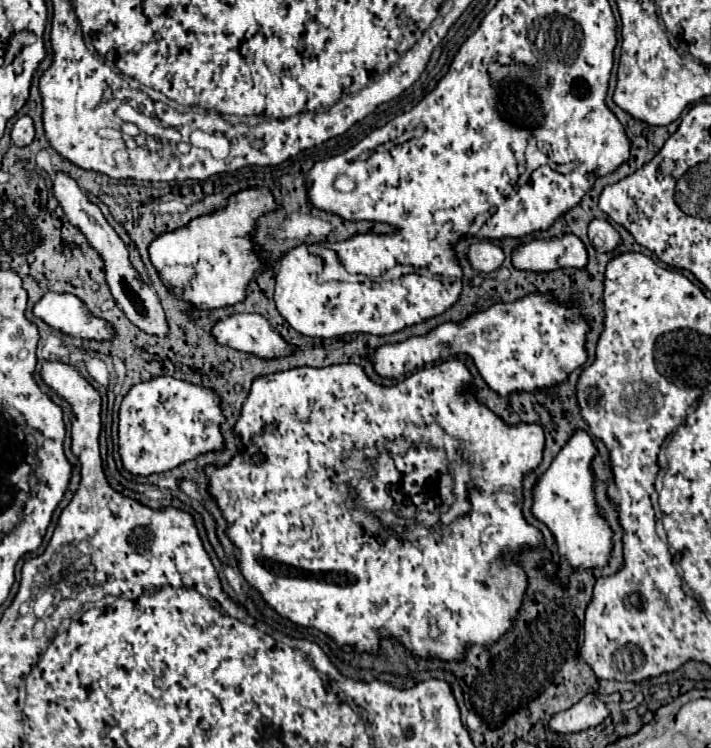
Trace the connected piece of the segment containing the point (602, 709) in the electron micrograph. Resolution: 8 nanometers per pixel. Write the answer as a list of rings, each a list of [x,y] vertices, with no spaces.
[[[583,698],[583,702],[577,702],[569,710],[553,714],[549,720],[551,730],[555,730],[555,732],[579,732],[579,730],[601,724],[611,714],[611,710],[599,698],[593,698],[593,700],[595,700],[595,706],[591,706],[591,698]]]

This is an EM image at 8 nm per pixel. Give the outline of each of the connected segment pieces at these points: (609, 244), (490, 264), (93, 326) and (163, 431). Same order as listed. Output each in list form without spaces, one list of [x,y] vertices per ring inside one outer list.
[[[593,220],[589,224],[589,240],[597,252],[613,252],[621,244],[619,232],[607,220]]]
[[[479,242],[469,248],[469,260],[475,270],[493,272],[503,264],[503,250],[491,242]]]
[[[45,294],[33,308],[33,314],[45,320],[51,328],[75,338],[111,340],[113,328],[109,322],[91,316],[83,302],[73,294]]]
[[[159,376],[157,380],[135,384],[119,408],[121,460],[133,474],[149,476],[155,472],[167,472],[205,452],[223,452],[223,424],[225,414],[213,388],[197,388],[195,384],[173,376]]]

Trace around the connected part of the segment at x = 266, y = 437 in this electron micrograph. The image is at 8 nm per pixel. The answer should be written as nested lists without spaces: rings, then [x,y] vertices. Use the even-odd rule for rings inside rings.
[[[447,360],[447,362],[443,362],[443,364],[439,364],[439,366],[431,366],[431,368],[423,368],[423,370],[419,370],[419,372],[415,372],[415,374],[411,374],[411,376],[407,376],[407,378],[403,378],[401,382],[397,382],[395,386],[377,386],[375,382],[371,382],[367,376],[365,376],[365,372],[363,372],[363,368],[361,366],[357,366],[357,364],[339,364],[339,366],[327,366],[327,368],[309,368],[309,366],[303,366],[303,368],[291,368],[291,370],[285,370],[285,372],[277,372],[277,374],[269,374],[269,376],[263,376],[263,378],[257,378],[255,382],[253,382],[253,386],[251,386],[251,392],[249,392],[249,396],[247,396],[247,400],[245,400],[245,404],[243,404],[243,408],[241,408],[241,418],[239,418],[239,422],[237,422],[237,426],[235,426],[235,432],[241,436],[241,440],[243,440],[243,444],[245,444],[245,452],[243,454],[239,454],[239,456],[235,456],[233,460],[231,460],[231,464],[229,466],[225,466],[225,468],[207,468],[207,476],[209,476],[209,482],[211,482],[211,494],[215,496],[215,500],[217,500],[217,504],[219,504],[219,508],[221,508],[221,512],[223,512],[223,516],[227,518],[227,522],[229,522],[229,538],[233,540],[233,544],[239,548],[239,558],[241,558],[241,572],[243,572],[243,576],[245,576],[245,580],[253,586],[253,588],[257,588],[259,592],[261,592],[261,596],[265,598],[265,602],[271,606],[271,608],[275,608],[281,616],[285,616],[285,618],[289,618],[291,622],[295,622],[295,624],[301,624],[301,626],[313,626],[313,628],[317,628],[317,630],[321,630],[321,632],[325,632],[327,636],[331,636],[339,646],[343,646],[347,652],[349,650],[365,650],[365,652],[377,652],[377,642],[379,642],[379,638],[381,636],[395,636],[395,638],[399,638],[417,658],[427,658],[427,656],[439,656],[441,660],[457,660],[457,658],[461,658],[461,654],[463,654],[463,650],[465,650],[465,644],[483,644],[483,646],[489,646],[489,644],[493,644],[493,642],[497,642],[497,638],[499,636],[503,636],[507,630],[509,630],[509,624],[513,624],[513,616],[517,614],[517,608],[521,606],[521,596],[523,596],[523,592],[525,592],[525,588],[527,588],[527,578],[525,578],[525,574],[523,574],[523,570],[515,564],[515,562],[511,562],[511,560],[505,560],[505,556],[515,556],[519,550],[523,550],[523,546],[527,546],[527,544],[531,544],[531,546],[543,546],[541,544],[541,532],[537,530],[537,528],[533,528],[533,526],[529,526],[527,522],[525,522],[525,518],[523,518],[523,514],[521,514],[521,502],[515,502],[515,508],[513,508],[513,498],[509,500],[509,496],[505,498],[505,496],[499,496],[499,490],[503,488],[503,486],[509,486],[509,488],[513,488],[515,492],[521,492],[521,478],[523,478],[523,474],[525,472],[529,472],[529,470],[533,470],[539,462],[541,462],[541,454],[543,454],[543,444],[545,444],[545,436],[543,436],[543,428],[541,426],[535,426],[535,424],[517,424],[517,426],[509,426],[509,424],[505,424],[499,416],[495,416],[491,410],[487,410],[485,406],[481,406],[477,400],[475,400],[475,396],[473,394],[469,394],[469,396],[465,396],[465,394],[461,394],[459,396],[459,388],[463,386],[463,384],[467,384],[467,382],[471,382],[471,374],[469,374],[469,370],[465,368],[465,364],[461,362],[461,360]],[[437,422],[444,431],[458,439],[464,439],[464,450],[457,449],[455,458],[467,458],[469,460],[469,464],[477,464],[477,466],[471,466],[469,468],[469,472],[471,472],[471,478],[473,478],[473,486],[477,486],[477,490],[475,492],[469,492],[467,494],[467,498],[469,498],[469,502],[471,502],[471,510],[467,512],[467,514],[463,514],[463,516],[455,516],[449,524],[443,524],[441,528],[439,528],[439,534],[427,534],[427,536],[421,536],[421,538],[417,538],[417,540],[407,540],[407,538],[403,538],[401,534],[391,534],[389,538],[383,538],[383,536],[377,536],[377,534],[371,534],[371,532],[367,532],[365,528],[363,528],[363,524],[361,522],[355,522],[353,520],[353,510],[355,510],[355,506],[353,506],[353,496],[355,496],[355,492],[357,492],[357,500],[355,500],[355,504],[359,506],[365,506],[365,510],[367,512],[371,512],[371,510],[381,510],[381,516],[385,516],[389,522],[393,522],[393,520],[397,520],[397,522],[403,522],[403,524],[411,524],[411,522],[415,522],[415,496],[419,496],[419,494],[429,494],[429,492],[435,492],[435,496],[441,496],[441,492],[445,492],[445,490],[449,490],[451,488],[451,484],[453,484],[453,480],[451,480],[451,474],[449,474],[449,462],[445,460],[445,454],[441,452],[441,450],[427,450],[427,448],[423,448],[423,446],[419,446],[419,448],[409,448],[407,450],[407,454],[401,458],[401,456],[389,456],[387,452],[385,452],[385,446],[387,446],[387,442],[391,442],[391,440],[395,440],[395,438],[403,438],[403,432],[405,432],[405,428],[407,428],[407,424],[415,424],[415,426],[428,426],[430,424],[435,424]],[[251,450],[267,450],[267,478],[265,478],[265,458],[263,458],[263,466],[259,464],[259,452],[251,452]],[[353,450],[357,450],[359,454],[365,454],[365,450],[371,450],[373,454],[379,454],[377,456],[377,460],[371,460],[371,464],[373,464],[373,468],[375,468],[375,478],[371,478],[371,480],[361,480],[357,486],[355,486],[355,492],[349,488],[349,484],[345,484],[345,482],[335,482],[333,480],[333,476],[337,474],[337,472],[341,472],[341,470],[345,470],[345,462],[349,460],[349,454],[353,452]],[[243,466],[255,466],[255,480],[253,480],[253,472],[249,472],[249,476],[245,476],[245,468]]]

